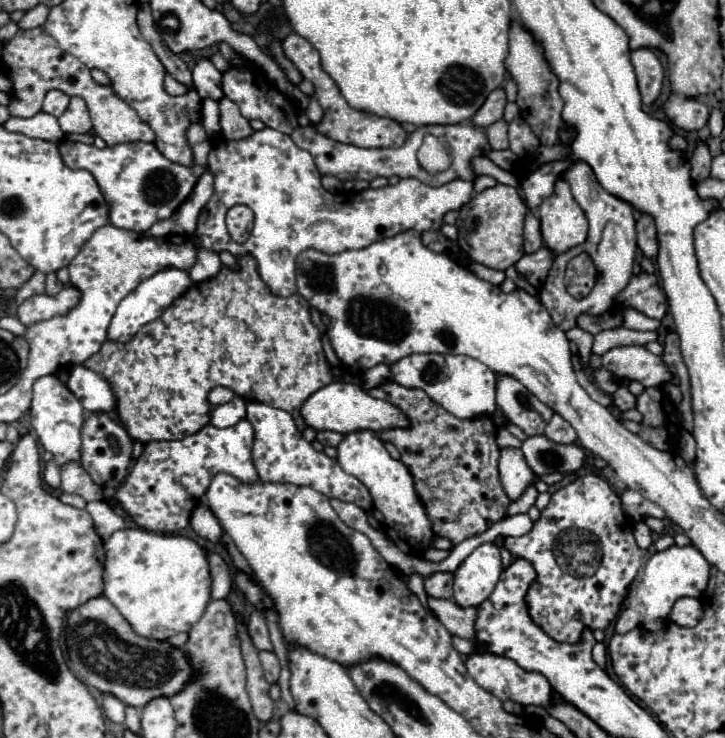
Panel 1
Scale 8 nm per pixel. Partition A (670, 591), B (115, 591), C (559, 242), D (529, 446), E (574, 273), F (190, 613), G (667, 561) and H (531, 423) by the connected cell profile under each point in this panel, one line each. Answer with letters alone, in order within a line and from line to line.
A G
B F
C
D
E
H

